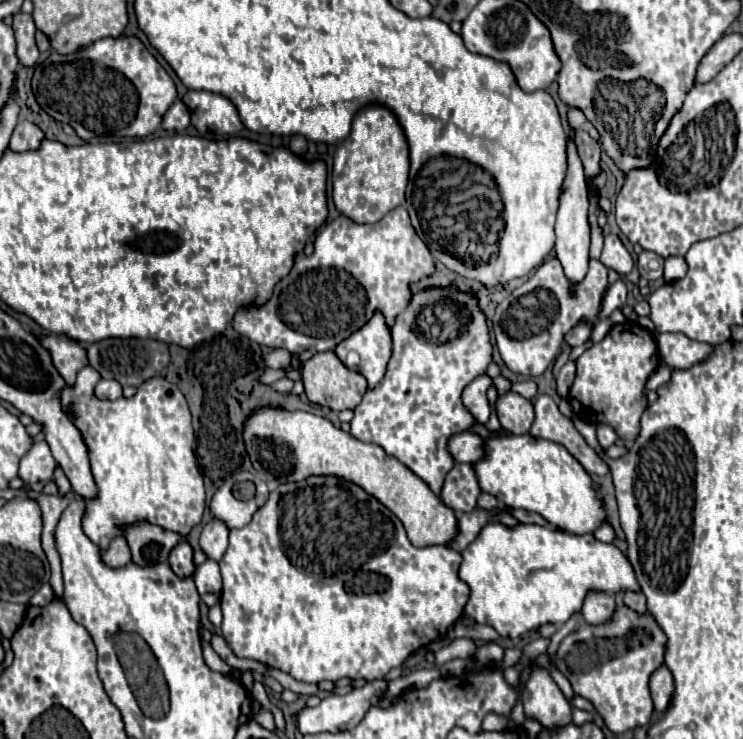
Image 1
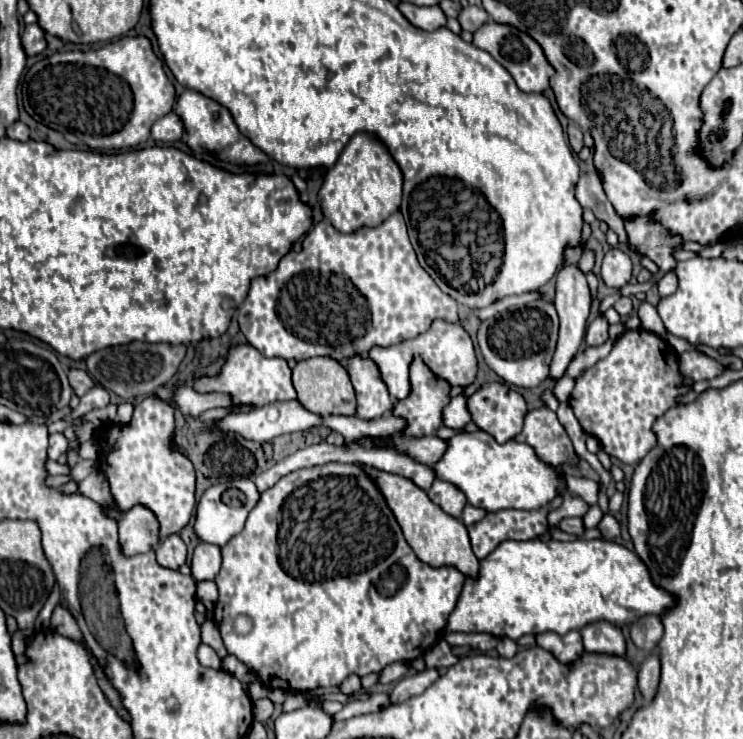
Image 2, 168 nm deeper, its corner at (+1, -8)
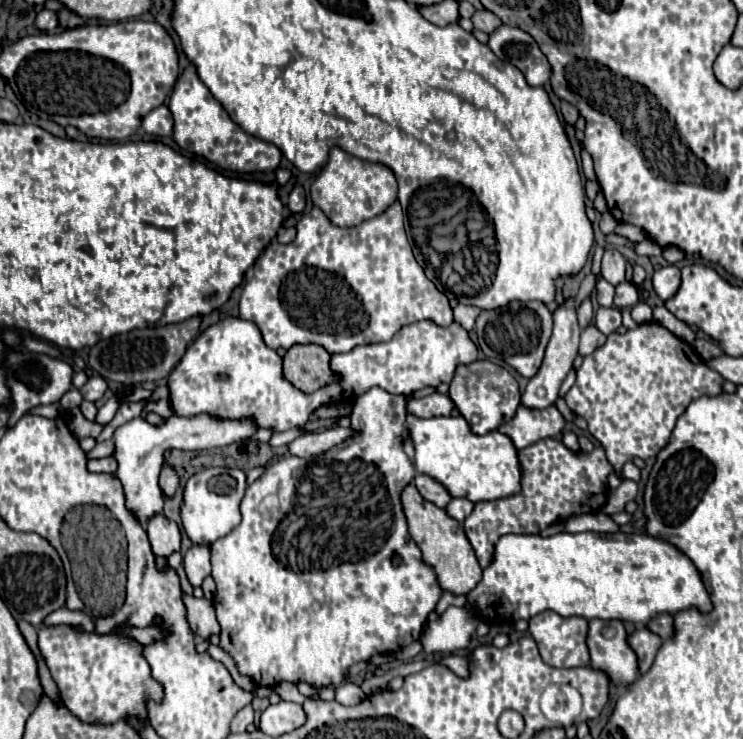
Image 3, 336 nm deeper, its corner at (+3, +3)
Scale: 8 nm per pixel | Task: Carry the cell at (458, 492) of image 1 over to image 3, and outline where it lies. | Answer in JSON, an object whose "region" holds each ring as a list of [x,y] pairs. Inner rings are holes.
{"region":[[[416,474],[414,484],[416,484],[418,492],[420,492],[426,500],[434,502],[434,504],[436,504],[436,506],[440,506],[440,508],[446,508],[446,504],[452,500],[450,492],[448,492],[448,490],[446,490],[438,480],[432,480],[430,476]]]}

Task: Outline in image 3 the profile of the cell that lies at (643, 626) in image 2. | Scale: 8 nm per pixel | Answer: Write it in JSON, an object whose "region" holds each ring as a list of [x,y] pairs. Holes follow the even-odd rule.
{"region":[[[660,614],[656,618],[652,618],[646,628],[654,634],[658,634],[662,640],[666,640],[672,634],[672,616],[670,614]]]}

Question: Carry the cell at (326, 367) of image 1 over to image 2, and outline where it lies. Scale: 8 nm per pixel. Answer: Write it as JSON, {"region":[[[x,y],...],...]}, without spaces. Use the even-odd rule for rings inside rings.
{"region":[[[312,357],[298,361],[292,369],[292,385],[298,393],[298,401],[318,415],[356,415],[356,395],[348,377],[348,371],[336,361],[326,357]]]}

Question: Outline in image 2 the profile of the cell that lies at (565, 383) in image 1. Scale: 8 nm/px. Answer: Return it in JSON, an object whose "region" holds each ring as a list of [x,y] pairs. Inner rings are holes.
{"region":[[[606,341],[604,345],[598,345],[598,347],[586,347],[582,353],[578,353],[574,357],[574,361],[570,363],[566,375],[574,377],[574,379],[580,377],[588,367],[592,367],[596,361],[604,359],[612,351],[612,347],[614,347],[614,341]]]}

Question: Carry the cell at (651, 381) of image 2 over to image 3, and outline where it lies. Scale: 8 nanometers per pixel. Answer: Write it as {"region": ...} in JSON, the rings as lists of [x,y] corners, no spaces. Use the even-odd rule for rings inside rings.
{"region":[[[598,308],[594,326],[610,336],[604,346],[584,358],[576,372],[576,382],[566,394],[568,408],[588,422],[588,432],[600,442],[616,474],[630,458],[656,456],[686,406],[704,394],[720,394],[724,382],[692,346],[662,324],[644,322],[634,330],[616,334],[620,324],[618,308]]]}

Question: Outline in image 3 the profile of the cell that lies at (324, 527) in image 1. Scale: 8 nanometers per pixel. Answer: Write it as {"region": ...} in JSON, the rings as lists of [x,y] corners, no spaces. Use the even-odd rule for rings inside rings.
{"region":[[[370,388],[368,392],[360,394],[352,402],[352,414],[350,414],[350,426],[356,430],[356,436],[350,440],[344,440],[340,446],[334,446],[328,452],[322,452],[320,456],[312,458],[300,458],[300,456],[284,456],[282,460],[274,462],[254,484],[248,486],[246,496],[242,500],[240,512],[242,522],[236,526],[228,536],[216,540],[210,544],[212,554],[212,578],[216,580],[216,618],[220,622],[220,648],[224,648],[236,662],[238,670],[246,676],[250,676],[258,686],[276,686],[280,680],[288,682],[308,682],[318,688],[324,686],[338,686],[342,678],[346,676],[346,670],[362,660],[368,660],[374,654],[382,652],[398,652],[404,646],[412,644],[420,638],[424,624],[428,620],[428,614],[436,608],[442,588],[438,584],[436,572],[432,566],[428,566],[422,560],[422,552],[416,546],[416,542],[410,538],[406,530],[406,518],[400,506],[400,492],[406,484],[412,482],[416,476],[416,468],[410,462],[410,458],[404,454],[402,446],[402,434],[406,434],[406,398],[404,396],[392,396],[390,392],[384,392],[382,388]],[[266,496],[278,498],[278,512],[272,520],[264,518],[260,514],[260,504]]]}

